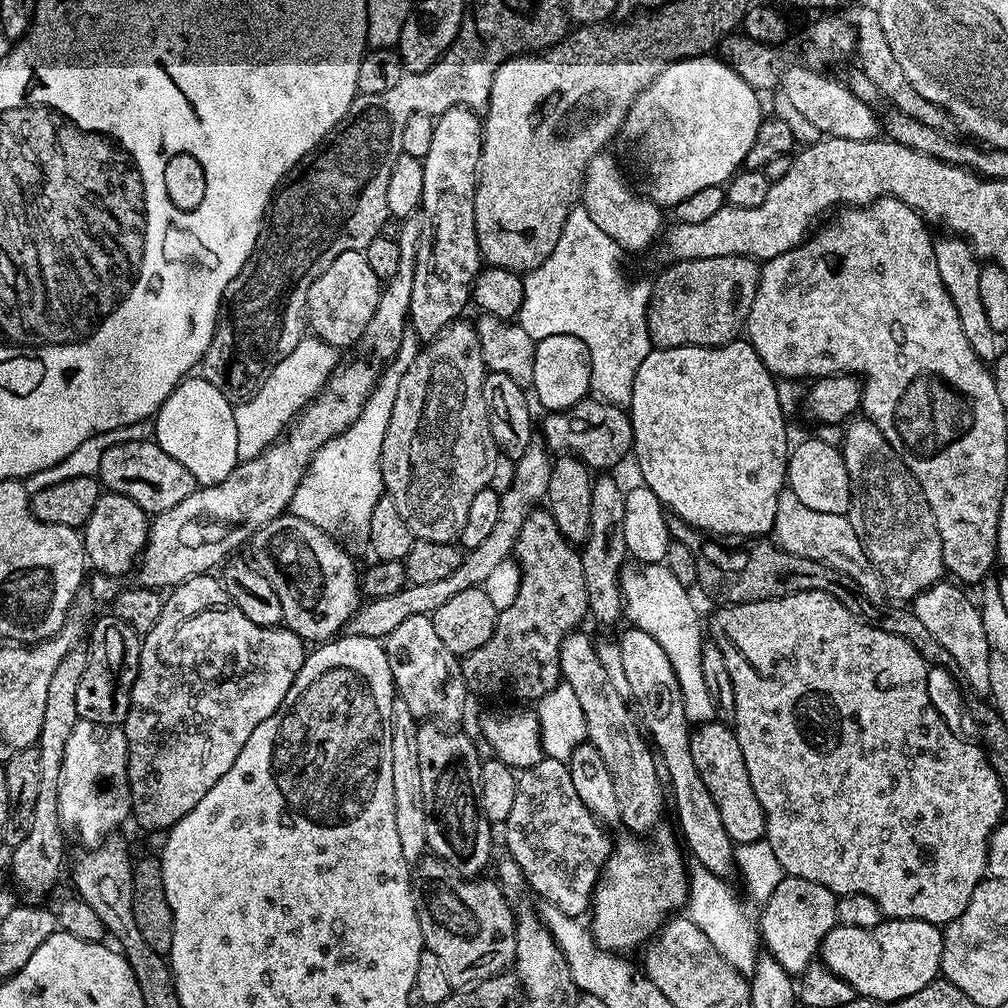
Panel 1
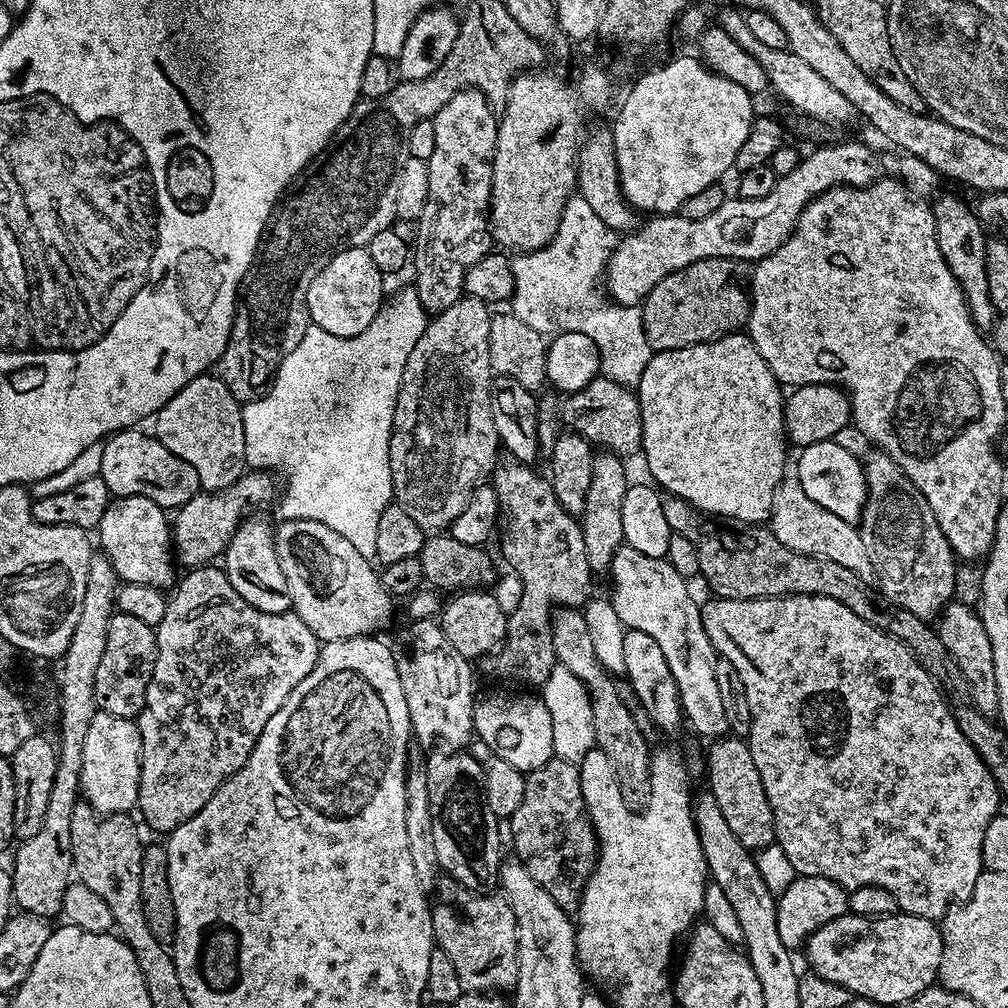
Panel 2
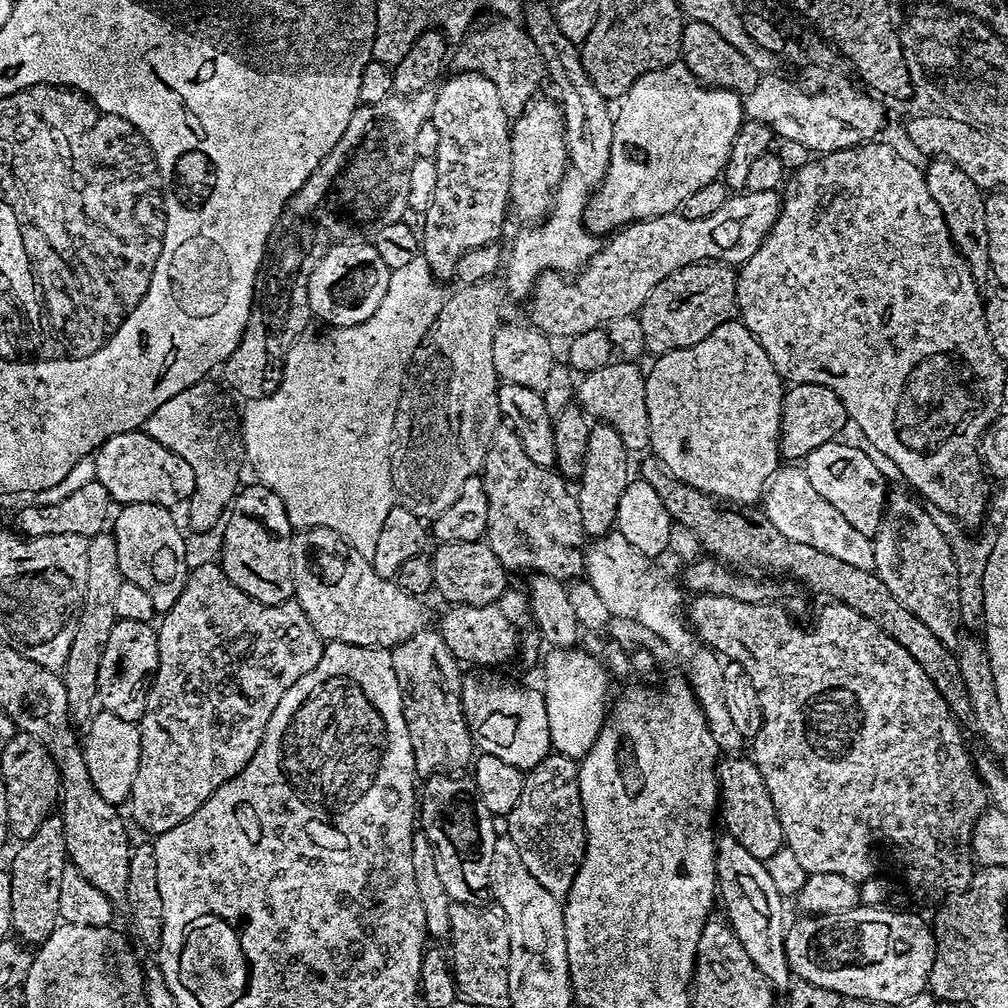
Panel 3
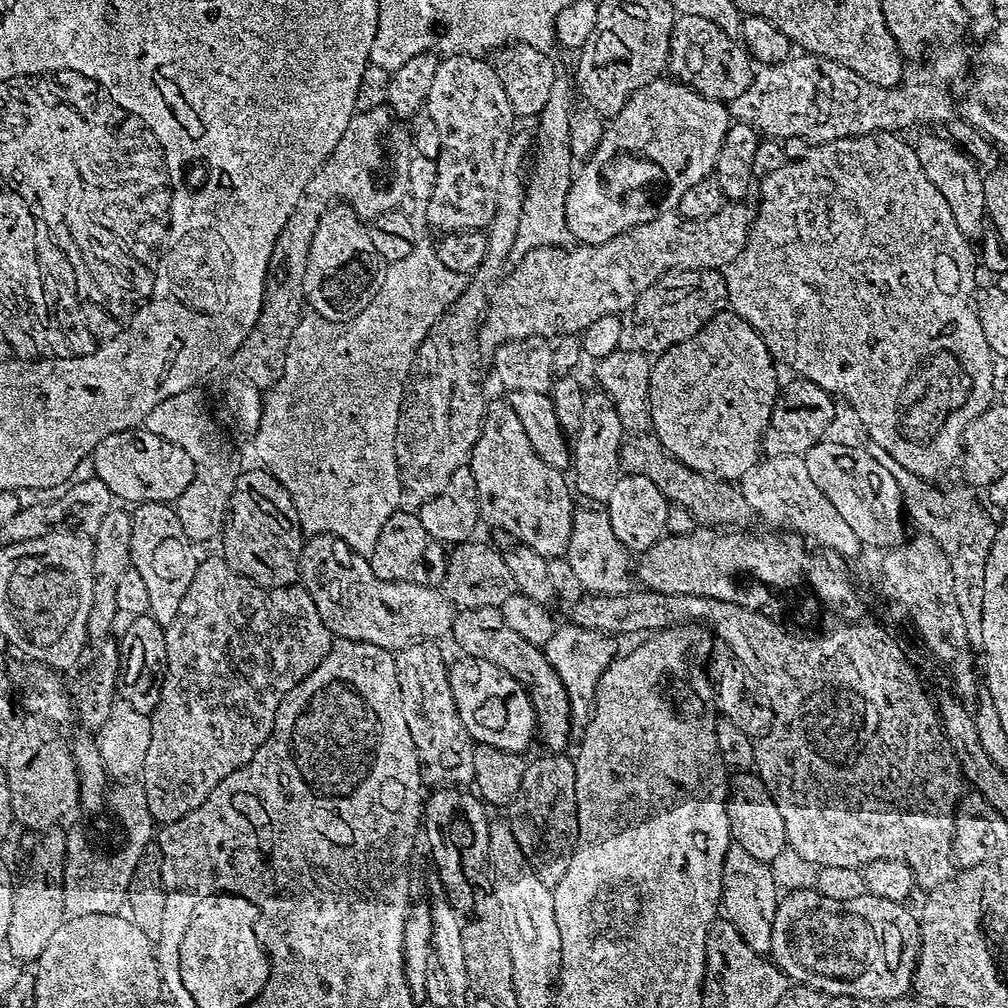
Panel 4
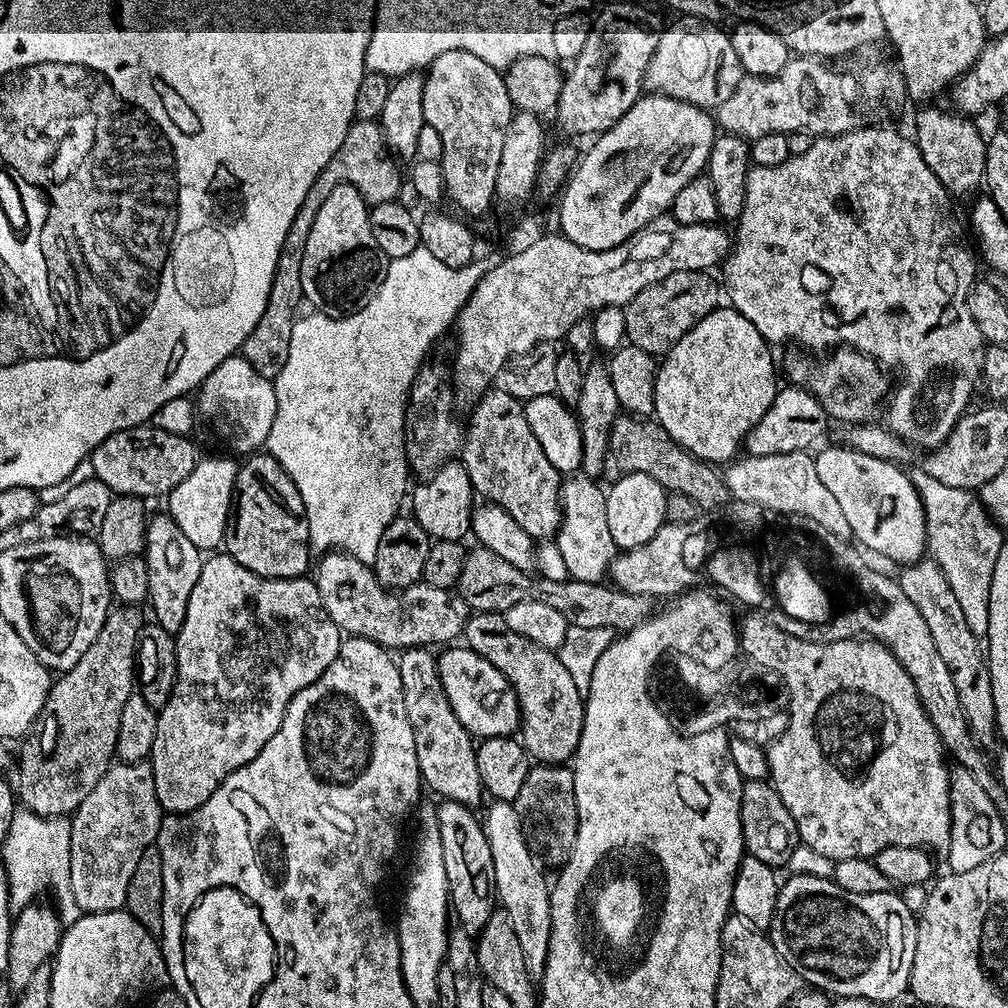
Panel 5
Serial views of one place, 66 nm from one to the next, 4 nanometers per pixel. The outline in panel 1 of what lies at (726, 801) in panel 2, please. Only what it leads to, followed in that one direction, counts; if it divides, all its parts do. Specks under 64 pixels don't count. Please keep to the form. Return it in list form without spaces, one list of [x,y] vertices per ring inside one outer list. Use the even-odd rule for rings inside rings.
[[[703,723],[692,732],[690,754],[694,754],[694,766],[698,766],[698,774],[702,774],[706,790],[710,790],[714,803],[718,805],[722,826],[726,826],[726,834],[730,834],[733,845],[765,839],[766,814],[762,810],[762,802],[758,802],[758,794],[754,794],[754,786],[750,784],[750,774],[746,772],[746,762],[742,758],[742,746],[738,746],[735,731],[729,725],[727,728],[718,723]]]

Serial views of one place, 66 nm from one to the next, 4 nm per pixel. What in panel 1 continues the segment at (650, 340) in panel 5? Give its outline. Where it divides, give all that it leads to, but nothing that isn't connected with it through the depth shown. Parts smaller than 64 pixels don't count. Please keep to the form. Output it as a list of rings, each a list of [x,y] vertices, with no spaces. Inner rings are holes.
[[[719,256],[718,258],[694,258],[678,260],[654,280],[652,303],[649,309],[648,329],[656,348],[698,346],[719,348],[737,339],[745,331],[748,315],[754,306],[754,294],[758,290],[761,265],[750,256]]]

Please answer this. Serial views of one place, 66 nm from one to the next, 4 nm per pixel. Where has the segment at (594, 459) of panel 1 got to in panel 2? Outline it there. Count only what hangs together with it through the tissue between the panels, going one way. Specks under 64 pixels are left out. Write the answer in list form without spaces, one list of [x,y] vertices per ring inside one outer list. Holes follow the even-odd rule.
[[[603,374],[563,401],[562,420],[565,425],[585,436],[593,446],[615,452],[622,458],[629,458],[635,452],[637,455],[644,443],[639,395],[629,385],[609,380]]]

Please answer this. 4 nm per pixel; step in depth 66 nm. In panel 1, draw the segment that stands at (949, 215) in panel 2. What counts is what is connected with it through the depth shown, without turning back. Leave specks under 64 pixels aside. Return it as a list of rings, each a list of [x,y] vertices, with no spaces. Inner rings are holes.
[[[944,234],[941,240],[939,237],[935,241],[935,246],[938,274],[942,274],[942,282],[954,302],[955,309],[958,310],[959,321],[962,322],[962,328],[974,354],[985,362],[995,362],[1002,351],[1002,336],[994,330],[994,326],[990,326],[990,321],[986,318],[986,309],[982,306],[982,293],[978,286],[982,264],[975,248],[959,234]]]

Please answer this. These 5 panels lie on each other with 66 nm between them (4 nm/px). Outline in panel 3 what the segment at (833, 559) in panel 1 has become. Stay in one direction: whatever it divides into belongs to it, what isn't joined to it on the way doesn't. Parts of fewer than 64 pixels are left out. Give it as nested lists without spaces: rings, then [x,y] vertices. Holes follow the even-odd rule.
[[[788,462],[777,468],[762,497],[762,510],[778,526],[788,540],[802,542],[806,546],[814,546],[814,550],[834,554],[841,562],[850,562],[850,566],[858,566],[858,570],[873,571],[874,550],[868,532],[859,532],[846,522],[844,515],[830,501],[814,488],[814,485],[803,467]]]

